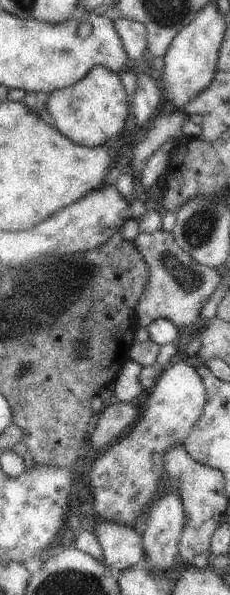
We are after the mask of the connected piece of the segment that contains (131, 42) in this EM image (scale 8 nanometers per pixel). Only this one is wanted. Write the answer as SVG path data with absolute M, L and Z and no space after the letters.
M125 16L115 18L112 22L131 61L141 59L148 44L146 27L141 22Z

